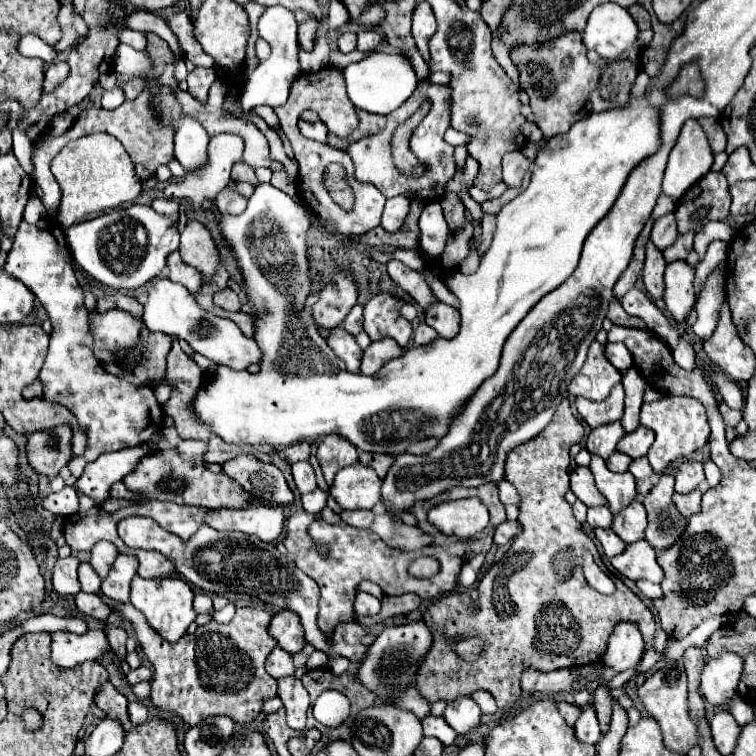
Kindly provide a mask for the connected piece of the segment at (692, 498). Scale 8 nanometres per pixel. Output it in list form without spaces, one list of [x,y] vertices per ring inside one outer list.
[[[693,490],[689,494],[673,494],[673,502],[677,508],[681,508],[681,514],[685,514],[687,518],[693,516],[697,510],[701,510],[701,490]]]

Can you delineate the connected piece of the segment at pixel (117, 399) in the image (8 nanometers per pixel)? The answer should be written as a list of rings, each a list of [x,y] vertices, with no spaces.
[[[41,218],[37,224],[21,222],[13,248],[5,262],[5,272],[21,280],[45,306],[53,332],[51,344],[41,368],[43,396],[67,406],[89,436],[89,446],[85,452],[69,462],[69,470],[75,478],[83,474],[89,462],[95,462],[103,452],[133,448],[147,442],[155,432],[163,428],[163,408],[159,406],[151,388],[135,388],[129,382],[109,374],[93,358],[91,334],[87,324],[87,308],[83,304],[83,290],[73,272],[73,256],[65,242],[63,228],[53,218]]]

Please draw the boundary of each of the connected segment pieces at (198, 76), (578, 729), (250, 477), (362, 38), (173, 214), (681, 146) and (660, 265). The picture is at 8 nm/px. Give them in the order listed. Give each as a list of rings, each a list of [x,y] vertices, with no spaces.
[[[195,68],[193,72],[189,72],[187,76],[187,92],[199,100],[201,104],[207,102],[207,96],[209,96],[209,88],[211,84],[215,82],[215,70],[213,68]]]
[[[591,704],[583,708],[579,720],[575,722],[575,734],[585,744],[597,744],[601,740],[601,730],[599,730],[597,714],[595,714],[595,708]]]
[[[241,454],[223,464],[223,472],[237,480],[249,494],[277,504],[291,504],[295,500],[287,486],[283,472],[275,464],[265,464],[255,456]]]
[[[361,30],[357,36],[359,36],[357,50],[359,50],[359,52],[363,52],[363,54],[367,54],[367,52],[371,52],[371,50],[379,48],[379,46],[381,46],[381,42],[383,42],[381,34],[377,34],[375,30]]]
[[[157,198],[151,204],[159,214],[169,216],[173,222],[179,222],[179,204],[175,200],[167,200],[167,198]]]
[[[687,120],[667,162],[663,194],[679,200],[713,166],[713,150],[697,120]]]
[[[649,242],[645,268],[643,268],[643,282],[645,282],[645,288],[651,294],[651,298],[663,296],[663,270],[665,270],[665,266],[667,266],[667,262],[665,262],[661,250],[657,250],[657,246],[653,242]]]

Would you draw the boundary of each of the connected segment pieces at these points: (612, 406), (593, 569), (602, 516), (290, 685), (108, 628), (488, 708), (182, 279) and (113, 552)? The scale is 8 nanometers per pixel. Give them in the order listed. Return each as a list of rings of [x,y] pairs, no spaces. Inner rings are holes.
[[[617,384],[613,386],[611,394],[601,400],[601,402],[593,402],[587,398],[577,398],[577,410],[581,414],[581,418],[591,426],[597,428],[601,424],[609,424],[615,420],[621,420],[623,414],[623,400],[625,400],[625,392],[623,386]]]
[[[591,552],[583,554],[583,574],[585,580],[595,590],[599,590],[601,594],[613,594],[616,587],[613,580],[595,564]]]
[[[593,506],[587,510],[587,524],[593,528],[609,528],[613,522],[613,514],[607,506]]]
[[[287,676],[279,680],[279,698],[287,708],[287,724],[293,730],[305,730],[307,708],[309,708],[309,694],[303,688],[301,680],[295,676]]]
[[[105,624],[105,634],[109,638],[109,644],[113,646],[113,652],[117,652],[117,656],[123,660],[125,658],[125,640],[127,640],[127,632],[121,626],[113,626],[113,624]]]
[[[477,690],[471,694],[471,698],[479,704],[479,708],[483,710],[483,714],[495,714],[497,706],[495,706],[495,698],[489,694],[489,692],[483,692],[483,690]]]
[[[179,252],[169,254],[167,264],[169,264],[169,278],[171,278],[173,282],[183,284],[191,294],[195,294],[195,292],[201,290],[201,286],[203,286],[203,276],[201,276],[201,272],[199,272],[197,268],[193,268],[193,266],[185,264],[185,262],[181,260]]]
[[[101,540],[101,542],[97,542],[93,548],[91,548],[91,554],[89,554],[89,564],[93,566],[93,570],[101,576],[101,578],[105,578],[107,576],[107,572],[109,572],[109,568],[111,568],[111,564],[115,562],[115,558],[117,558],[117,548],[111,544],[111,542],[105,542],[105,540]]]

